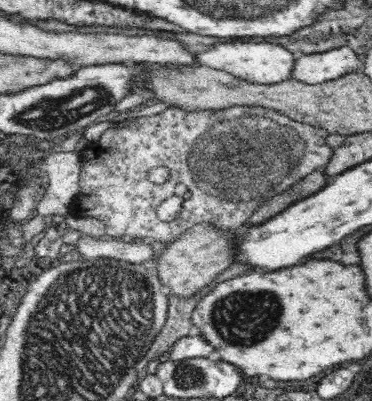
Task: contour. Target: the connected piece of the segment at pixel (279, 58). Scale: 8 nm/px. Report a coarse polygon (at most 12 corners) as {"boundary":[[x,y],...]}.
{"boundary":[[221,43],[199,61],[253,84],[294,77],[273,43]]}

